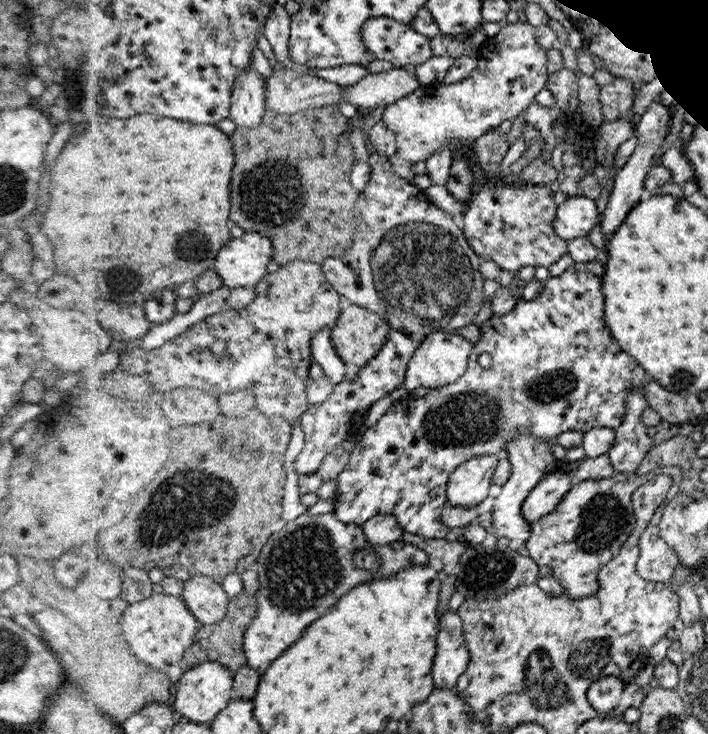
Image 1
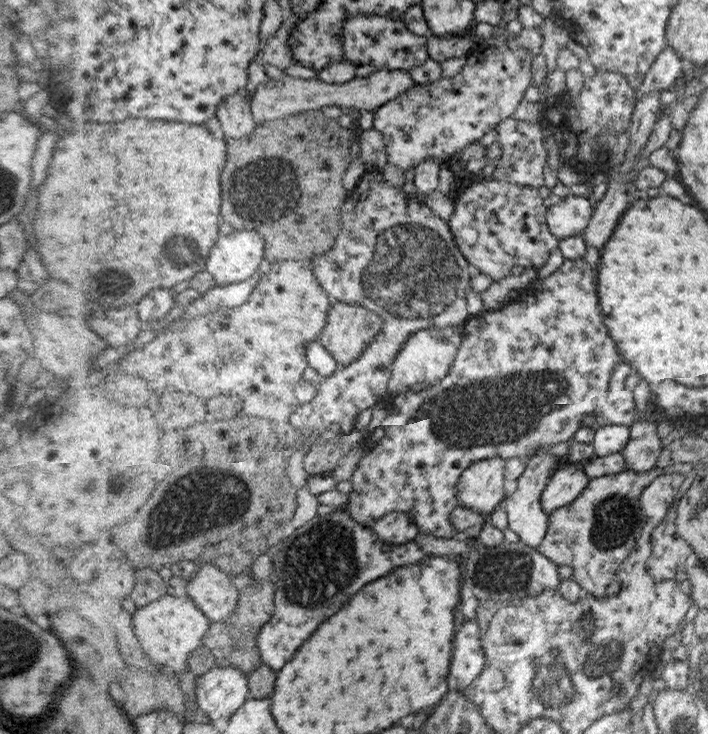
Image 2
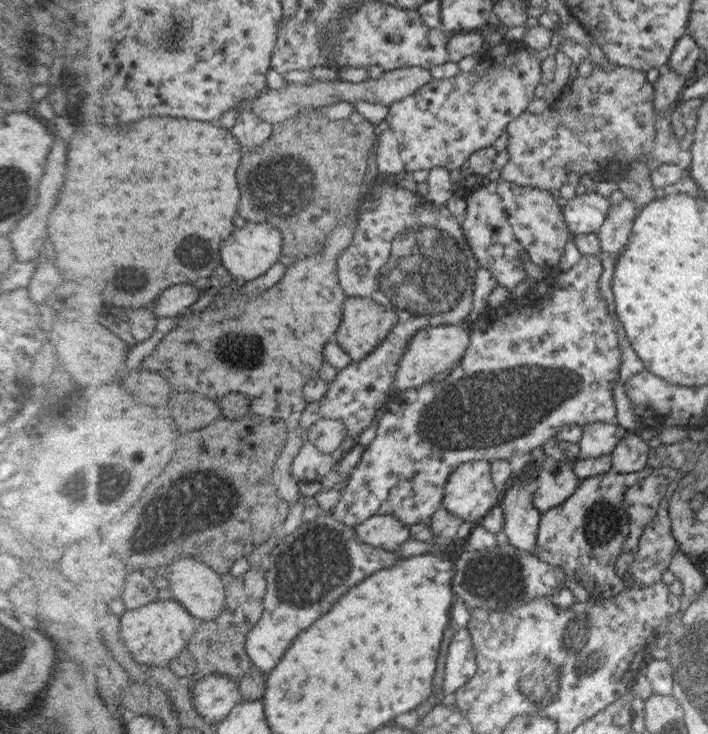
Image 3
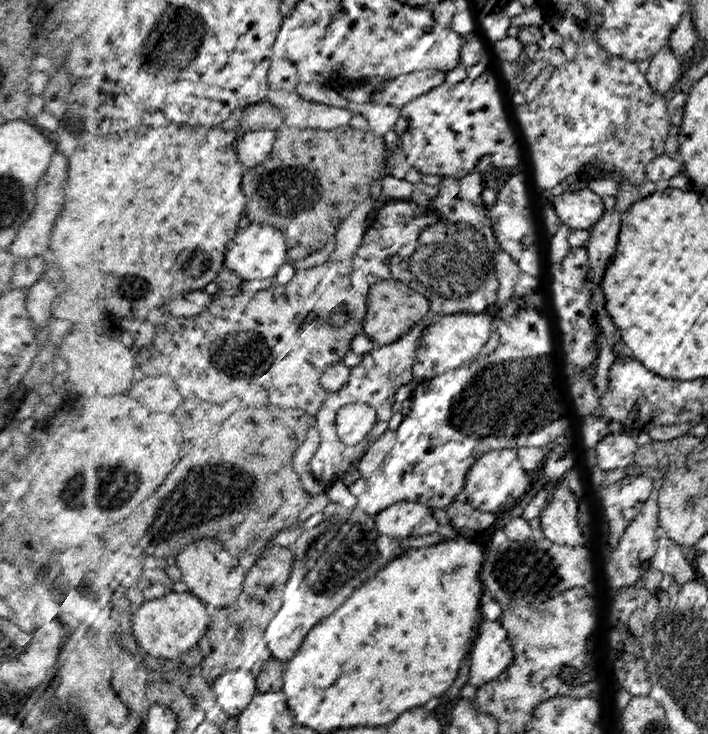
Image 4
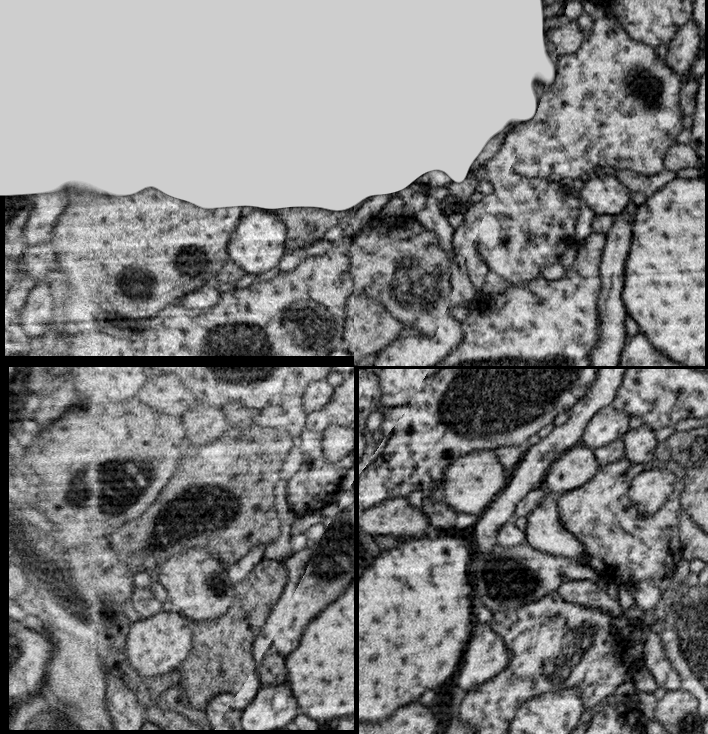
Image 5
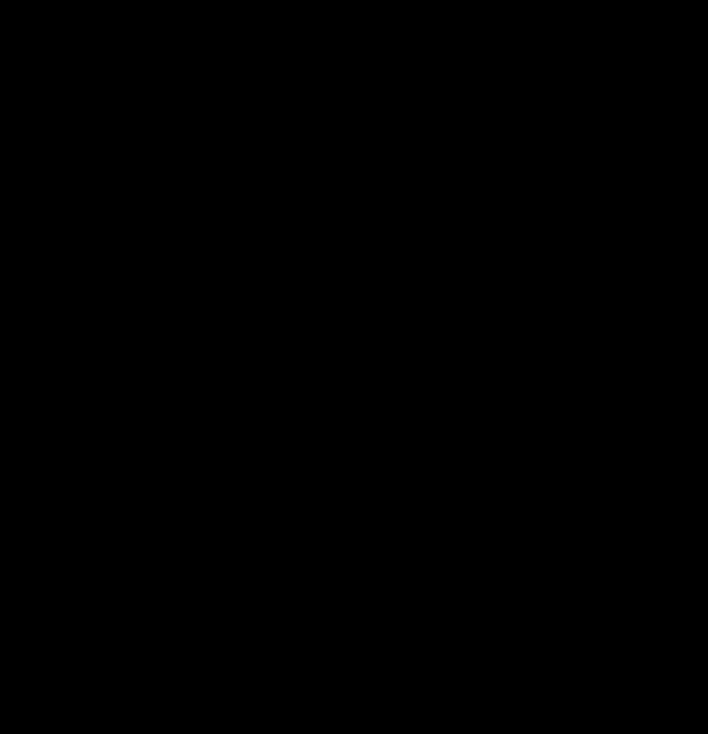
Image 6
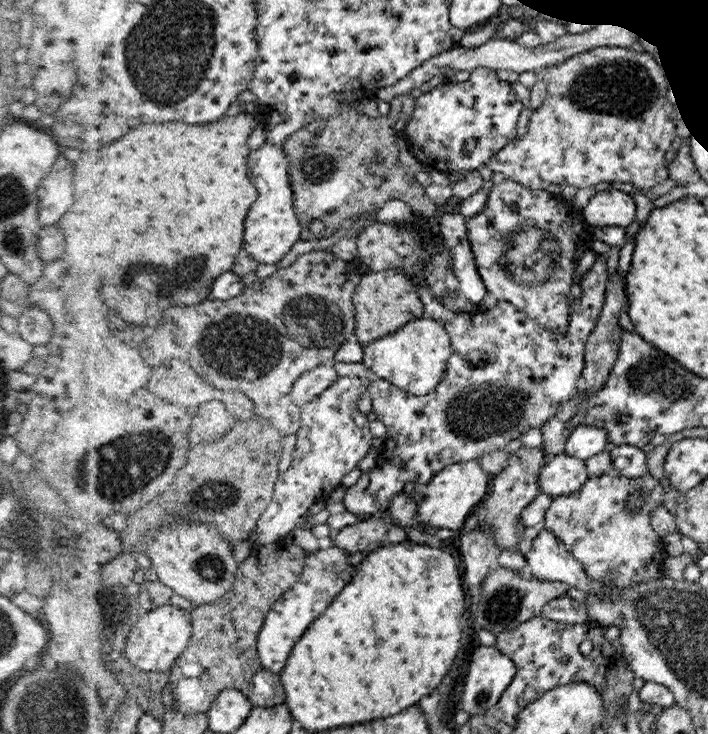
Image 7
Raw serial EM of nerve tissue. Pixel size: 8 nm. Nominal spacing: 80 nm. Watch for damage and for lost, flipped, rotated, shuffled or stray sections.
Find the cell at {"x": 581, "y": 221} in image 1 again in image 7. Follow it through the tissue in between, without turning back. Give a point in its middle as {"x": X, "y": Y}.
{"x": 611, "y": 207}

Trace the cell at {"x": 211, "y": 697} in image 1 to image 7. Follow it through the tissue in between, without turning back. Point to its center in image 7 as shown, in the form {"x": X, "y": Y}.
{"x": 230, "y": 713}

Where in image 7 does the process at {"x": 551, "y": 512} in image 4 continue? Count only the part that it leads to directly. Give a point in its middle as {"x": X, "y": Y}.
{"x": 695, "y": 641}

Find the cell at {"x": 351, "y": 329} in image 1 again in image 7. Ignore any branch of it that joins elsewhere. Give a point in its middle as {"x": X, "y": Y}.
{"x": 386, "y": 301}

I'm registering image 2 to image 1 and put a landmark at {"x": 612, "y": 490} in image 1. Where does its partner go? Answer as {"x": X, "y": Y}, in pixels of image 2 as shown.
{"x": 624, "y": 488}

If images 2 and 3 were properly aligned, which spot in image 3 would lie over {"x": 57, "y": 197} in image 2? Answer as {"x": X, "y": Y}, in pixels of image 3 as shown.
{"x": 69, "y": 195}

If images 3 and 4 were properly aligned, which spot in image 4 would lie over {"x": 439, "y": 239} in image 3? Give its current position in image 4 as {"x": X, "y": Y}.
{"x": 466, "y": 227}

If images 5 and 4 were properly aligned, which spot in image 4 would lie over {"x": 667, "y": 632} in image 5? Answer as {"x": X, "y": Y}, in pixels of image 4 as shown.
{"x": 635, "y": 642}

